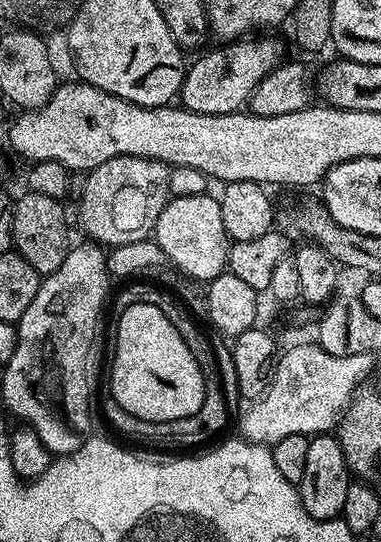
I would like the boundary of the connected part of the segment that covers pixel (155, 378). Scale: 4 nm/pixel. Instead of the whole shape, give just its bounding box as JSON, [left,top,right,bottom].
[108,304,205,422]

